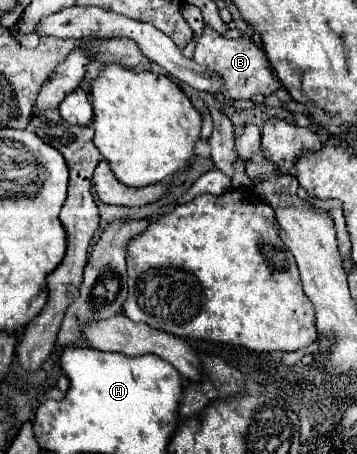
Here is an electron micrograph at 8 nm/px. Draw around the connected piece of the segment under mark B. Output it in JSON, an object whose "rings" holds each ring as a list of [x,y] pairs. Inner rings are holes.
{"rings":[[[206,26],[204,34],[196,42],[194,60],[198,64],[204,64],[206,68],[214,70],[216,74],[220,74],[224,78],[224,82],[226,82],[224,96],[234,98],[234,100],[250,100],[256,94],[270,96],[272,92],[276,92],[280,88],[280,80],[274,78],[274,74],[272,74],[272,70],[268,66],[268,58],[264,54],[260,38],[254,40],[254,38],[240,36],[236,40],[230,40],[226,36],[216,34],[210,26]]]}

